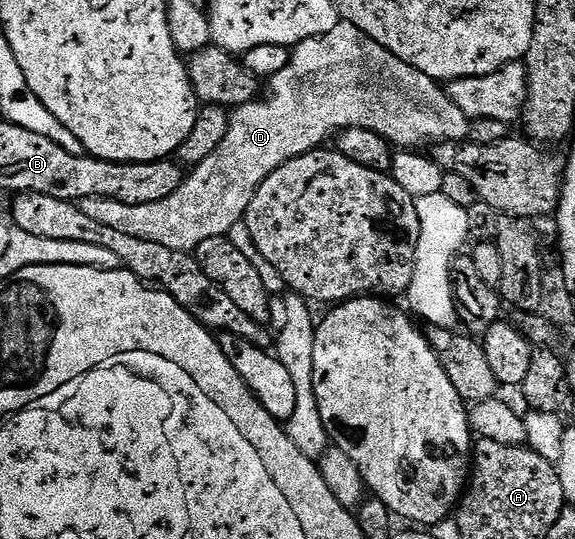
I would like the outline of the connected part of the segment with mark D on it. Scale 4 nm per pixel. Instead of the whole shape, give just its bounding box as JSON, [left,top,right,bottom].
[77,20,470,253]

